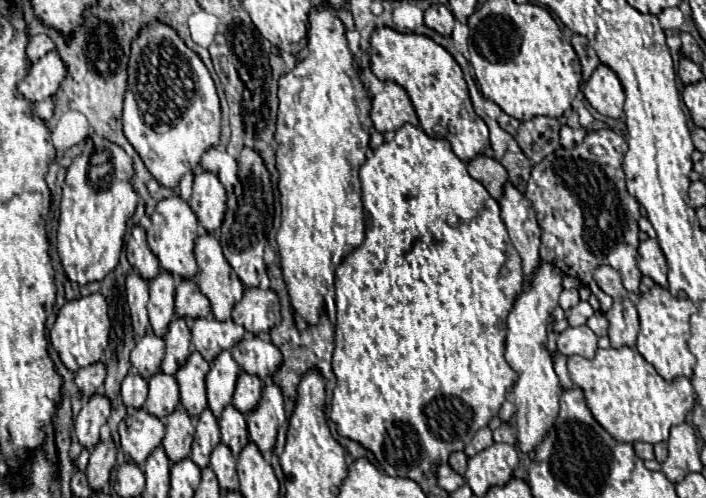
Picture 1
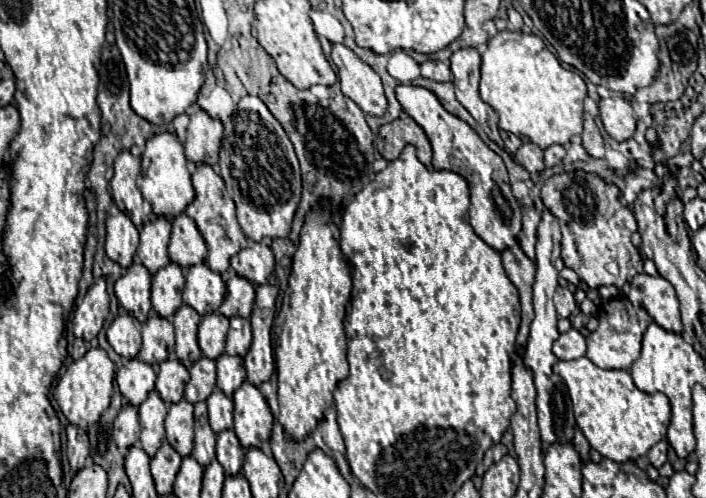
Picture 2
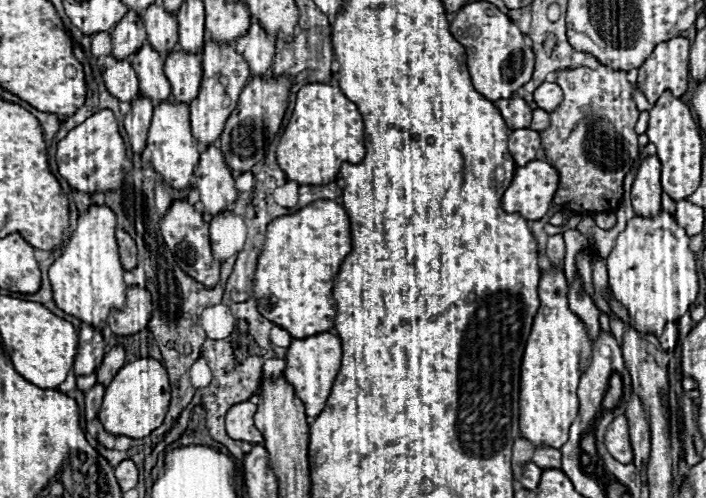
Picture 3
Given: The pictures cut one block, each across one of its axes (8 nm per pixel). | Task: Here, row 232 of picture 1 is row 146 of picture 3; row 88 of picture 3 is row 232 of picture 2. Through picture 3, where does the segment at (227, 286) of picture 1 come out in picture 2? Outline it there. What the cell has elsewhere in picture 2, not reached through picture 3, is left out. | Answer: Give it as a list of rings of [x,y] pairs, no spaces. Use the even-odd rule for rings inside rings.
[[[198,164],[196,172],[192,174],[192,184],[196,190],[196,198],[194,202],[188,206],[186,214],[194,220],[194,224],[198,226],[202,238],[208,244],[208,258],[206,264],[210,264],[210,268],[214,268],[214,272],[222,274],[228,270],[230,266],[230,258],[234,254],[238,254],[242,248],[246,248],[248,240],[242,234],[238,220],[236,220],[236,206],[232,202],[232,198],[226,192],[224,180],[208,166],[208,164]]]

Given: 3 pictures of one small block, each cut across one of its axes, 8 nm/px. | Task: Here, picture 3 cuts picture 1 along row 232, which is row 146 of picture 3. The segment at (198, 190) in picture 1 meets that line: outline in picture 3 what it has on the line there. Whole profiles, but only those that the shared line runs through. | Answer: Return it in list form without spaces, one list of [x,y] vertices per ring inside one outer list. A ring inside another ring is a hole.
[[[208,146],[200,154],[194,178],[206,216],[218,216],[236,202],[238,190],[234,188],[234,178],[222,158],[222,152],[216,146]]]

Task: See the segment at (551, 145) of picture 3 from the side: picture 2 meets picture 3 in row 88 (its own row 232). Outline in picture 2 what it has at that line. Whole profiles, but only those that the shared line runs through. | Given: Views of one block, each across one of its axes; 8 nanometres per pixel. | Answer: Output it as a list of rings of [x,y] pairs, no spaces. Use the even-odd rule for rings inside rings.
[[[562,172],[542,184],[542,202],[560,220],[564,266],[572,268],[588,286],[616,286],[622,290],[624,284],[642,272],[644,258],[630,242],[632,232],[636,232],[634,210],[620,202],[616,184],[604,182],[594,172]]]

